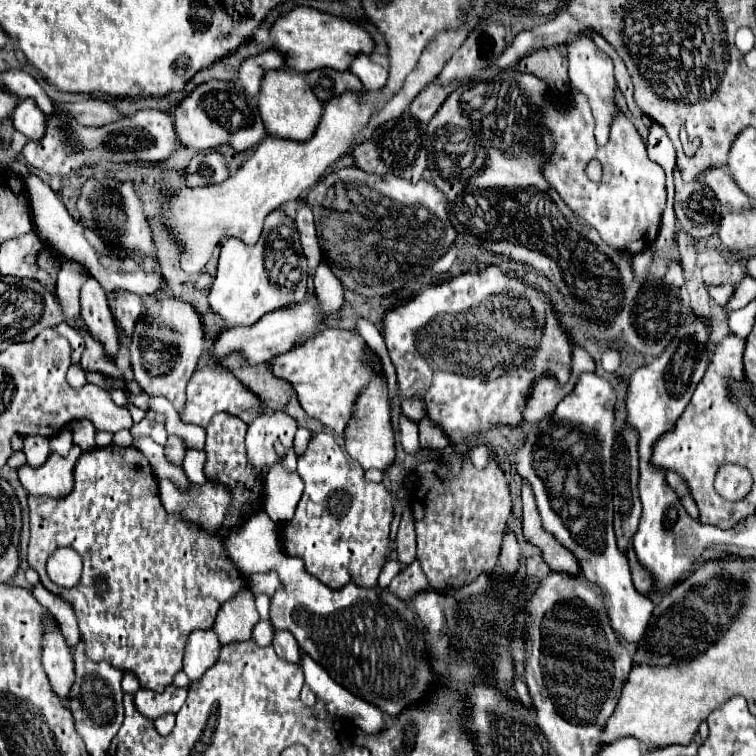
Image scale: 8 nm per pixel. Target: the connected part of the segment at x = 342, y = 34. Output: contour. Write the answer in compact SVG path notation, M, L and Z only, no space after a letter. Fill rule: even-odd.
M296 6L286 16L280 16L270 28L270 36L276 40L276 50L286 56L286 66L298 70L300 74L308 74L318 68L348 70L350 62L358 54L374 52L374 40L364 28L306 6Z

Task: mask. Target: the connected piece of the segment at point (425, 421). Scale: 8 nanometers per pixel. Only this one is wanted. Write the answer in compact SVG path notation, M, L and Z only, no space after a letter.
M424 416L418 424L420 430L420 444L422 448L430 448L430 450L442 450L450 444L450 438L446 438L446 432L436 424L430 422L428 416Z

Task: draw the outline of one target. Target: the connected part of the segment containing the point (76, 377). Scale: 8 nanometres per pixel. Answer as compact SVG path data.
M76 364L76 366L70 366L70 370L68 370L68 376L66 376L66 380L68 380L68 384L72 386L72 388L82 388L88 380L86 380L86 372Z

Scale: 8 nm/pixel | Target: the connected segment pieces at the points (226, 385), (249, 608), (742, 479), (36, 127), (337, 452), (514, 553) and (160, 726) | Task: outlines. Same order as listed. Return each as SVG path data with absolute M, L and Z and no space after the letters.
M204 364L192 374L192 378L187 384L186 406L180 412L180 420L186 422L186 424L206 428L214 414L228 412L232 416L238 416L246 424L250 424L254 418L264 414L262 408L264 408L262 400L256 394L252 394L228 368L224 368L220 364Z
M244 588L242 594L222 604L222 610L216 616L214 632L222 644L244 642L252 638L252 628L258 624L258 612L254 606L254 594L250 588Z
M724 464L718 468L714 488L726 500L742 500L750 492L751 481L748 481L748 474L748 470L738 464Z
M30 98L22 100L16 106L16 110L12 114L12 122L14 122L14 128L32 142L40 142L42 134L46 132L46 116L36 106L36 102Z
M322 432L322 440L312 440L312 448L308 448L298 458L298 474L306 484L304 494L296 508L294 520L280 526L282 536L286 540L286 554L304 558L306 570L328 588L338 590L348 582L354 582L364 588L374 588L378 574L392 550L390 548L392 494L384 488L384 484L366 482L362 466L342 452L340 444L336 444L332 434L324 434L324 432Z
M512 532L504 534L504 542L502 542L502 552L500 552L500 568L504 576L516 576L518 574L518 560L520 560L520 550L518 550L518 542L516 536Z
M164 714L162 718L156 718L154 720L154 724L156 724L156 730L160 732L160 734L168 734L172 728L174 728L174 714Z

